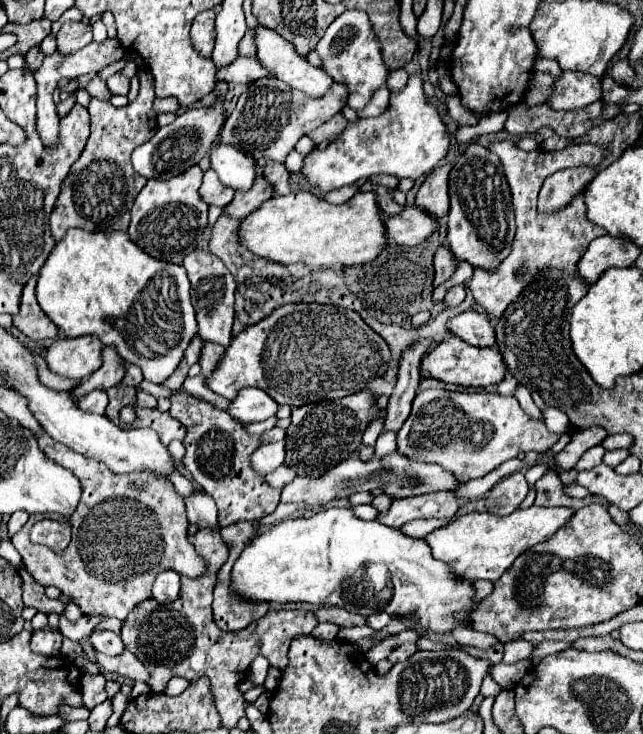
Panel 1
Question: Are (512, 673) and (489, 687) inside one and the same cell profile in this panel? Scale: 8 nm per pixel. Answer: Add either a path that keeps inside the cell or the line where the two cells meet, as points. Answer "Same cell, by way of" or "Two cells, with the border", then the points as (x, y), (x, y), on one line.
Two cells, with the border (489, 671), (494, 681), (498, 685), (500, 685), (504, 690)

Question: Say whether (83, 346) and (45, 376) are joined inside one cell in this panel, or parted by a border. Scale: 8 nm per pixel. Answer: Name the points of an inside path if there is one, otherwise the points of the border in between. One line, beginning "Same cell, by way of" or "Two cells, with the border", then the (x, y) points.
Two cells, with the border (43, 356), (51, 372), (59, 374), (59, 376), (63, 376), (63, 378), (82, 381)

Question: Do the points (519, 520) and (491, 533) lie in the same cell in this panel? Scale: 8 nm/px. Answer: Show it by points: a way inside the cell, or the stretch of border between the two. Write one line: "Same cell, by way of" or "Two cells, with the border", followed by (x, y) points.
Same cell, by way of (507, 527)

